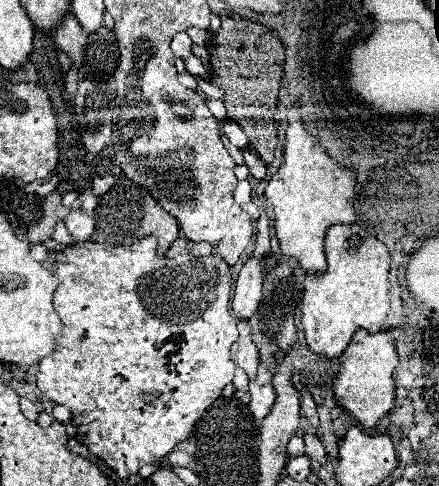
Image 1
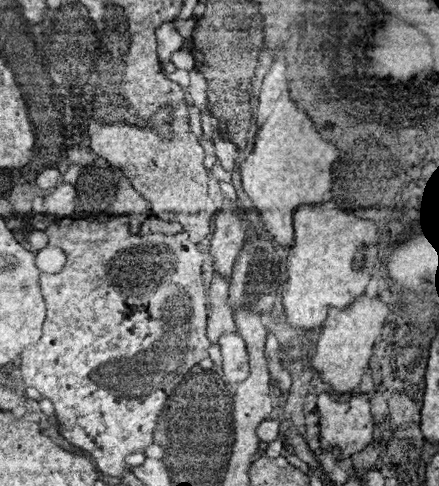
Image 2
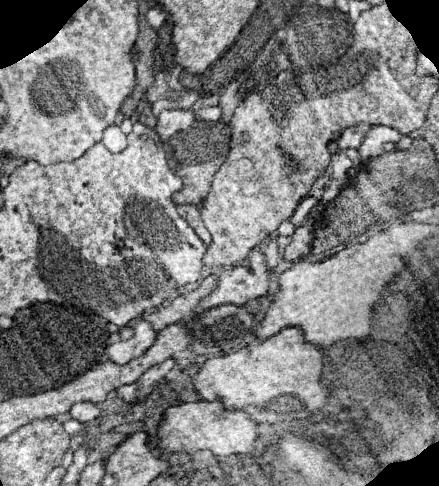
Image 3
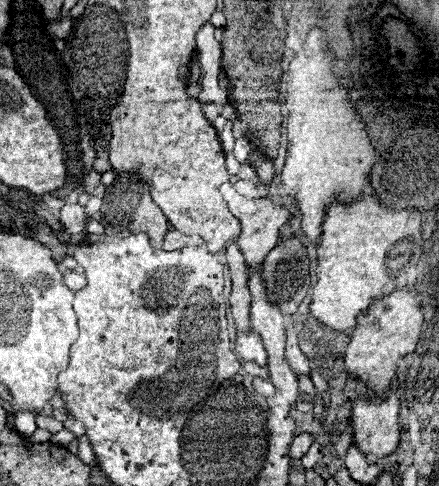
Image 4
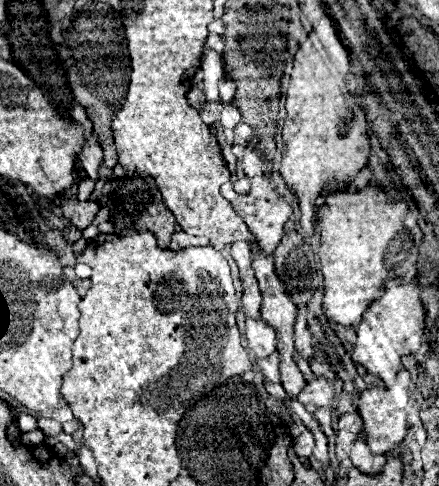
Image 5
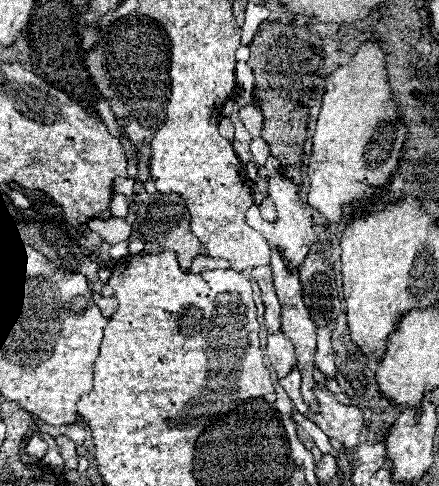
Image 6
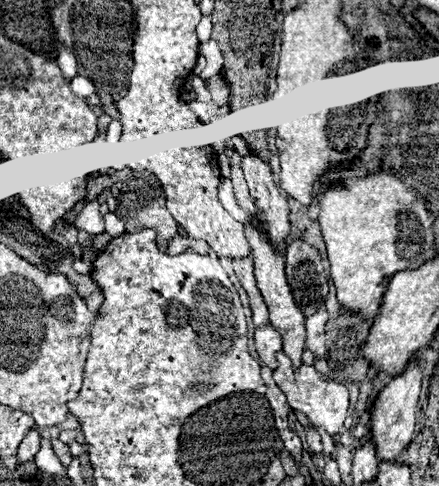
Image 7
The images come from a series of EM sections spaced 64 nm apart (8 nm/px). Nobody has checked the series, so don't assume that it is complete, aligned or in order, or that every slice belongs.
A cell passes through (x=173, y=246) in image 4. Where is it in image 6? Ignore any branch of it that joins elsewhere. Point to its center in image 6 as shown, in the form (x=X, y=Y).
(x=202, y=263)

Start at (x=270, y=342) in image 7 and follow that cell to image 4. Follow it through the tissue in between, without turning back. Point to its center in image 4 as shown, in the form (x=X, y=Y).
(x=250, y=348)

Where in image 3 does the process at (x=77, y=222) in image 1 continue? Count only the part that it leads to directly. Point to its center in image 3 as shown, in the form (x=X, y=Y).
(x=172, y=122)

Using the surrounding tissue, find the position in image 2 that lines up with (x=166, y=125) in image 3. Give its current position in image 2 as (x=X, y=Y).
(x=65, y=205)

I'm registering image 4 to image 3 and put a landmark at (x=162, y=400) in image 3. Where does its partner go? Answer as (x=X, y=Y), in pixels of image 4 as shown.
(x=328, y=373)

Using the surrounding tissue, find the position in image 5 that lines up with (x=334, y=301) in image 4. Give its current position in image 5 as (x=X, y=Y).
(x=338, y=302)

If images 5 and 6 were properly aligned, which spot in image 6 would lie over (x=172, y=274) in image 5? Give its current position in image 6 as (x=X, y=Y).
(x=192, y=296)

